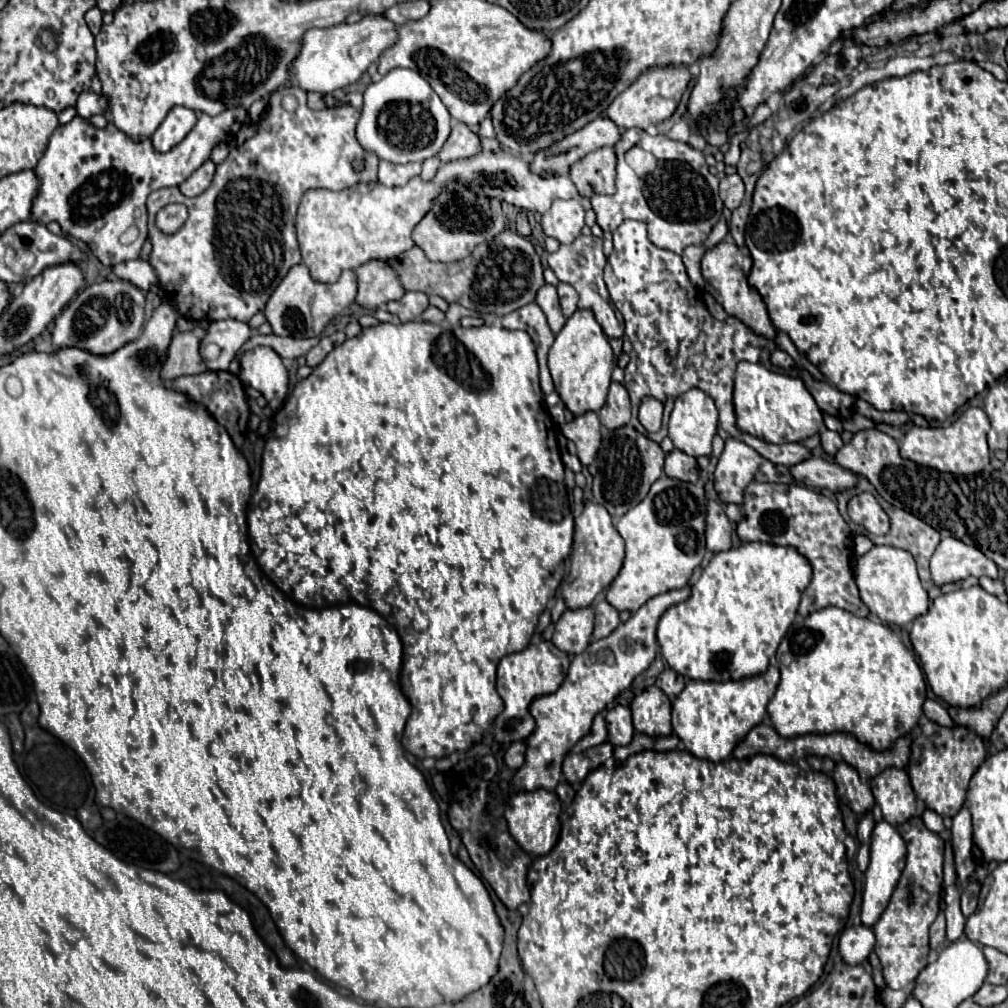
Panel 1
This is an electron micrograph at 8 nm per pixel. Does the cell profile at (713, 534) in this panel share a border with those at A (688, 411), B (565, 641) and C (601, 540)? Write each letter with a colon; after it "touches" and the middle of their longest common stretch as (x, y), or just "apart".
A: apart
B: apart
C: apart

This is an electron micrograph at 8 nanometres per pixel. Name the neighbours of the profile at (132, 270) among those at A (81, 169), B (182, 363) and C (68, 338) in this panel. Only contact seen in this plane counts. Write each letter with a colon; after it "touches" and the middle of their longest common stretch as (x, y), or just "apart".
A: touches (126, 260)
B: apart
C: touches (129, 281)

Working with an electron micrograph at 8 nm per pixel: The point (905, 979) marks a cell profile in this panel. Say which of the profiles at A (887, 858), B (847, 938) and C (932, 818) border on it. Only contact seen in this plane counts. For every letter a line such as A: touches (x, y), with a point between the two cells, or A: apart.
A: touches (900, 875)
B: touches (874, 938)
C: touches (928, 828)

